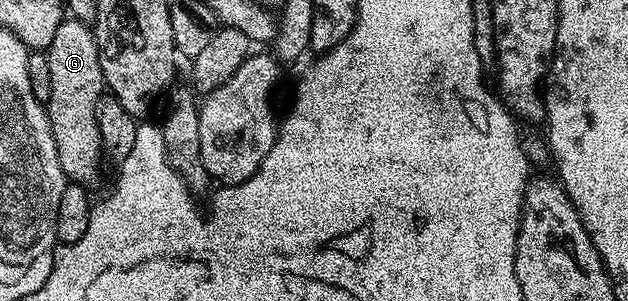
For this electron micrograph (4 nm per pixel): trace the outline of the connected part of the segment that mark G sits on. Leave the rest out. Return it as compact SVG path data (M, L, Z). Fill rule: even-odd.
M65 18L60 21L58 30L54 30L54 38L46 50L46 56L48 56L46 111L50 130L54 134L54 146L58 146L58 162L62 162L62 170L71 183L81 184L83 188L95 190L100 184L100 164L102 165L104 160L104 151L100 148L100 135L96 121L96 103L98 98L106 92L100 65L100 51L96 45L96 33L80 20Z

